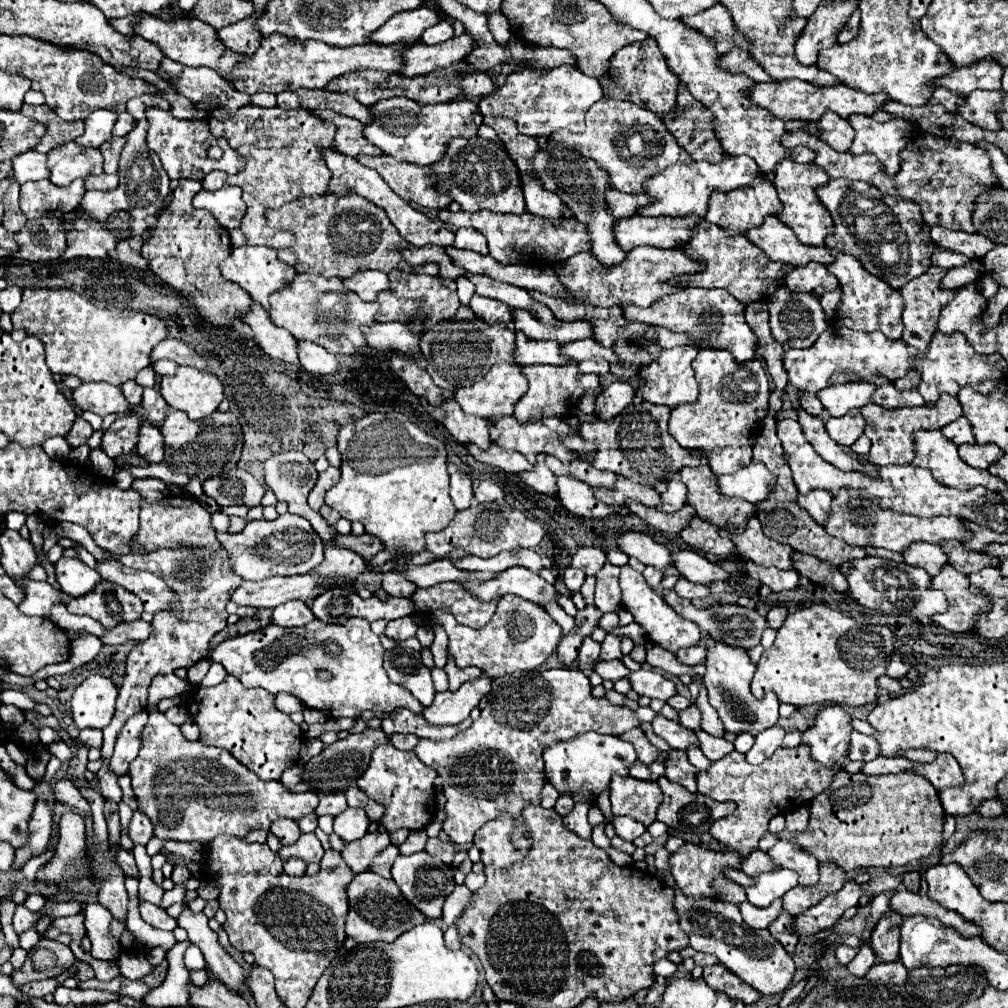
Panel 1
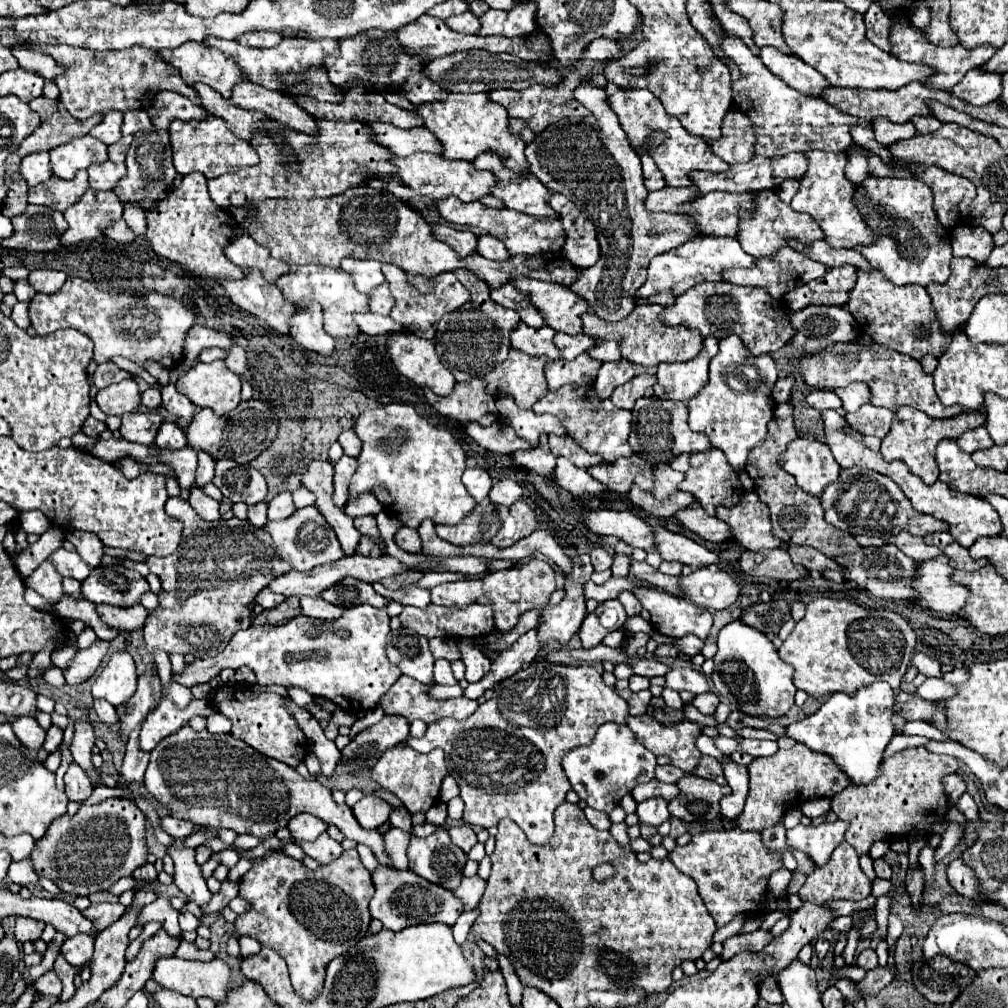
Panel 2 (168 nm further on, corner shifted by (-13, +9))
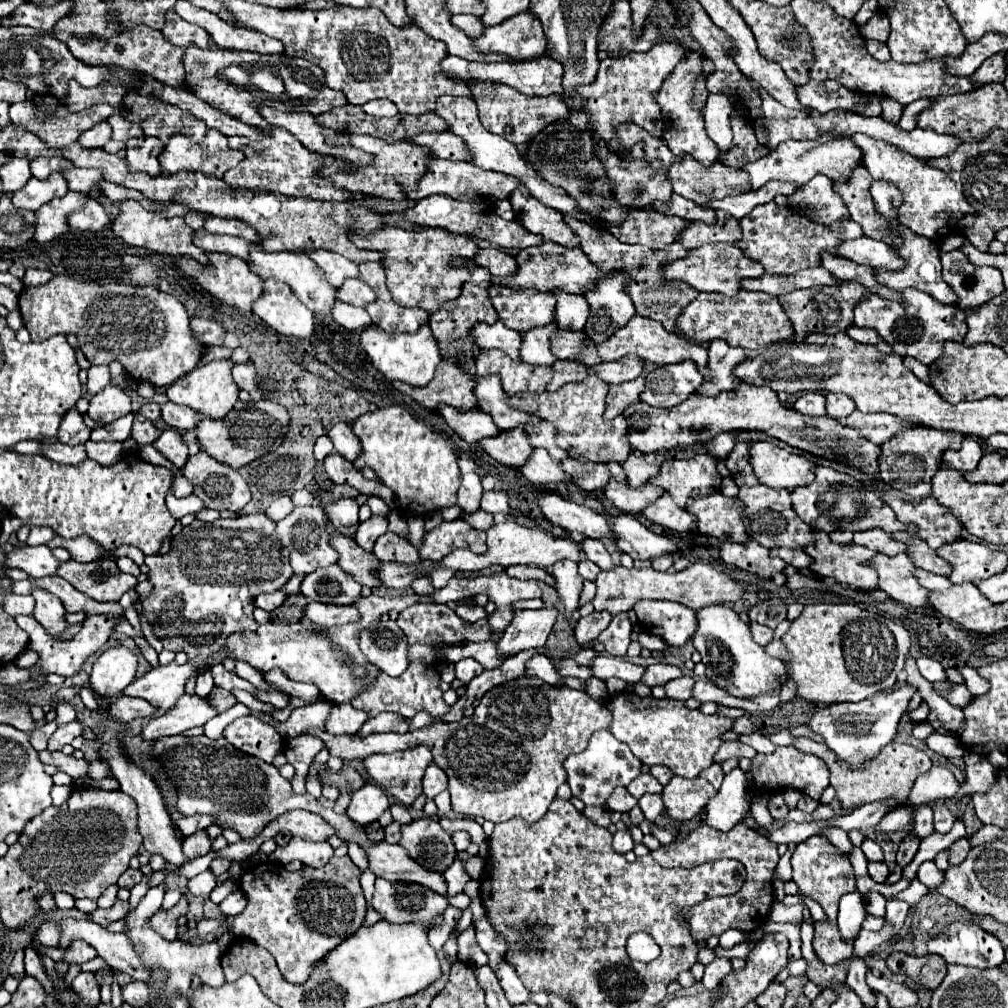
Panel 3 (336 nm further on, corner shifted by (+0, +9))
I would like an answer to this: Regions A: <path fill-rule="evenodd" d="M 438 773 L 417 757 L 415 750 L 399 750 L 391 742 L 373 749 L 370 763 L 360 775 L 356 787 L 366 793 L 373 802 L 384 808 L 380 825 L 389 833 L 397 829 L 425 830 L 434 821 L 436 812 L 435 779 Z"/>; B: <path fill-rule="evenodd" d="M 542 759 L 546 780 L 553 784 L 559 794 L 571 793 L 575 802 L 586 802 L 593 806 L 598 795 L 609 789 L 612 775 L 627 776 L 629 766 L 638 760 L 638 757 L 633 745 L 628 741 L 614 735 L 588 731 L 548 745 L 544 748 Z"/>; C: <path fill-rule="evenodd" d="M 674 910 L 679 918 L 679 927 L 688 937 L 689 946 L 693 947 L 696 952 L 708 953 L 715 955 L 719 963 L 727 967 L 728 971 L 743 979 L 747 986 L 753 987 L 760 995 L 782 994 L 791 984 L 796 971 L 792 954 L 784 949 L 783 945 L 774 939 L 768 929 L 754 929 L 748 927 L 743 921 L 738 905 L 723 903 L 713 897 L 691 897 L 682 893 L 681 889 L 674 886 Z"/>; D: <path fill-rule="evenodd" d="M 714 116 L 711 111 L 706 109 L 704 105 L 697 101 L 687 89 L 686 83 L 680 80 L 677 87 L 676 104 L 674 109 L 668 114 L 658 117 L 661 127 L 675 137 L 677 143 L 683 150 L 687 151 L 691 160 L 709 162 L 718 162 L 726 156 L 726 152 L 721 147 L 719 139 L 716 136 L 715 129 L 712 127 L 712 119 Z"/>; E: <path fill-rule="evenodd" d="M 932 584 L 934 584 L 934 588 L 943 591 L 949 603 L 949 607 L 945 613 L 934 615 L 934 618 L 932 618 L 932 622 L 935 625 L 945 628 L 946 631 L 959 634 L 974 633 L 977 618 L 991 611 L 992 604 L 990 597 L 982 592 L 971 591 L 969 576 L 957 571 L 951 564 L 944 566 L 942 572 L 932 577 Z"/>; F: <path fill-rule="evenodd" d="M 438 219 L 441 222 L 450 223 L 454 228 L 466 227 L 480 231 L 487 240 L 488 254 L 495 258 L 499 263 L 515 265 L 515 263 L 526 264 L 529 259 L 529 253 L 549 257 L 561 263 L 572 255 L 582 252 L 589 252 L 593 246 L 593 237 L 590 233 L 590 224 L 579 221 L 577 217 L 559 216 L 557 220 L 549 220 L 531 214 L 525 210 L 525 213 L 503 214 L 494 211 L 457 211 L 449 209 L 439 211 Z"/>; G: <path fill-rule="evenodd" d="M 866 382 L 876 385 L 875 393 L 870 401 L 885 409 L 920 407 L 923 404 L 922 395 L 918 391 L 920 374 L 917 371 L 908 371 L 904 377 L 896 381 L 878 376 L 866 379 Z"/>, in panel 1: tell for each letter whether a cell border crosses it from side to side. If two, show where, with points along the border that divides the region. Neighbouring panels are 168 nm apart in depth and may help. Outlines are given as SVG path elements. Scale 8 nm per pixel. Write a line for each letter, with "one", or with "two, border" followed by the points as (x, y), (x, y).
A: one
B: one
C: one
D: one
E: one
F: one
G: two, border (892, 381), (900, 390), (917, 389)

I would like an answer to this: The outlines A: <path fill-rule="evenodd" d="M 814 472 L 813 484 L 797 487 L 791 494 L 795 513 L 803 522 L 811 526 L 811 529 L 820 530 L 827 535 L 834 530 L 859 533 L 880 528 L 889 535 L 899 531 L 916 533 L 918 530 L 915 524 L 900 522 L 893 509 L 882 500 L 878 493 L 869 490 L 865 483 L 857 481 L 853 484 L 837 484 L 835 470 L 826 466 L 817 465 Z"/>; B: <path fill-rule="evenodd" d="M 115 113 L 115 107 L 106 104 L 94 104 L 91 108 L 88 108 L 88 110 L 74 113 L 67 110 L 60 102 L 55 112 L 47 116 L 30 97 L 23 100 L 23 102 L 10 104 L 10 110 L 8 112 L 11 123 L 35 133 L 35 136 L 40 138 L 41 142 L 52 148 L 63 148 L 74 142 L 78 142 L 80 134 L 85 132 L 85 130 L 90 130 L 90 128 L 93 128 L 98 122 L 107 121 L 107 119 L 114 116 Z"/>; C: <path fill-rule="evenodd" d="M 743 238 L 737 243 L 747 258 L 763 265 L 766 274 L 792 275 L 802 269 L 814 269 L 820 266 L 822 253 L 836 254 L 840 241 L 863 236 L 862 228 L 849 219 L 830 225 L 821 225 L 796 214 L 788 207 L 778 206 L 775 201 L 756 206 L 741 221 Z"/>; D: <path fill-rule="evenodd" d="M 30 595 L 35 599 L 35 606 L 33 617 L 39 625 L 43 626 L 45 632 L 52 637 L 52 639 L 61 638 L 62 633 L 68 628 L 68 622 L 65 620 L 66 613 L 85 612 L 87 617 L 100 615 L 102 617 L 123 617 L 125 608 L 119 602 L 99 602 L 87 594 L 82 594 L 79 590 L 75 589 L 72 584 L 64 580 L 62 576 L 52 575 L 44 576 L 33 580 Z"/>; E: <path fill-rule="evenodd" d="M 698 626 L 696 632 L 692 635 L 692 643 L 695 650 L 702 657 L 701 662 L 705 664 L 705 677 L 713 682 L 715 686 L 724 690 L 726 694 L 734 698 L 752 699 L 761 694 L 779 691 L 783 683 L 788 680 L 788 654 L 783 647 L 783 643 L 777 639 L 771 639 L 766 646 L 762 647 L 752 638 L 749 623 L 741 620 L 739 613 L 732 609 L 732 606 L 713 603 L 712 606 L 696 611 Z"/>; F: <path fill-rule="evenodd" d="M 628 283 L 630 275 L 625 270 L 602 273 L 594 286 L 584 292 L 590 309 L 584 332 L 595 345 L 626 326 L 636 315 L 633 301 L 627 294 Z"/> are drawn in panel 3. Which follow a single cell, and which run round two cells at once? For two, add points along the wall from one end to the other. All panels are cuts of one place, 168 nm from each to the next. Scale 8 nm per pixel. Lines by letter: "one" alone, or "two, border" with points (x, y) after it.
A: one
B: one
C: one
D: two, border (33, 583), (35, 586), (40, 586), (50, 591), (62, 603), (66, 612)
E: two, border (764, 647), (763, 650), (767, 654), (777, 657), (786, 666)
F: one

